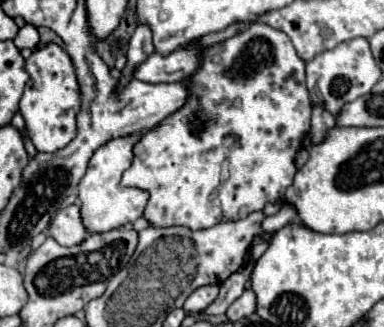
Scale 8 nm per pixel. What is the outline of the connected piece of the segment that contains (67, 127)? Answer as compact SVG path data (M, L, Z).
M51 43L43 49L35 49L25 65L31 79L25 85L25 93L21 97L21 115L27 125L27 133L37 151L59 151L75 137L75 117L81 105L81 93L75 77L73 63L65 49Z

